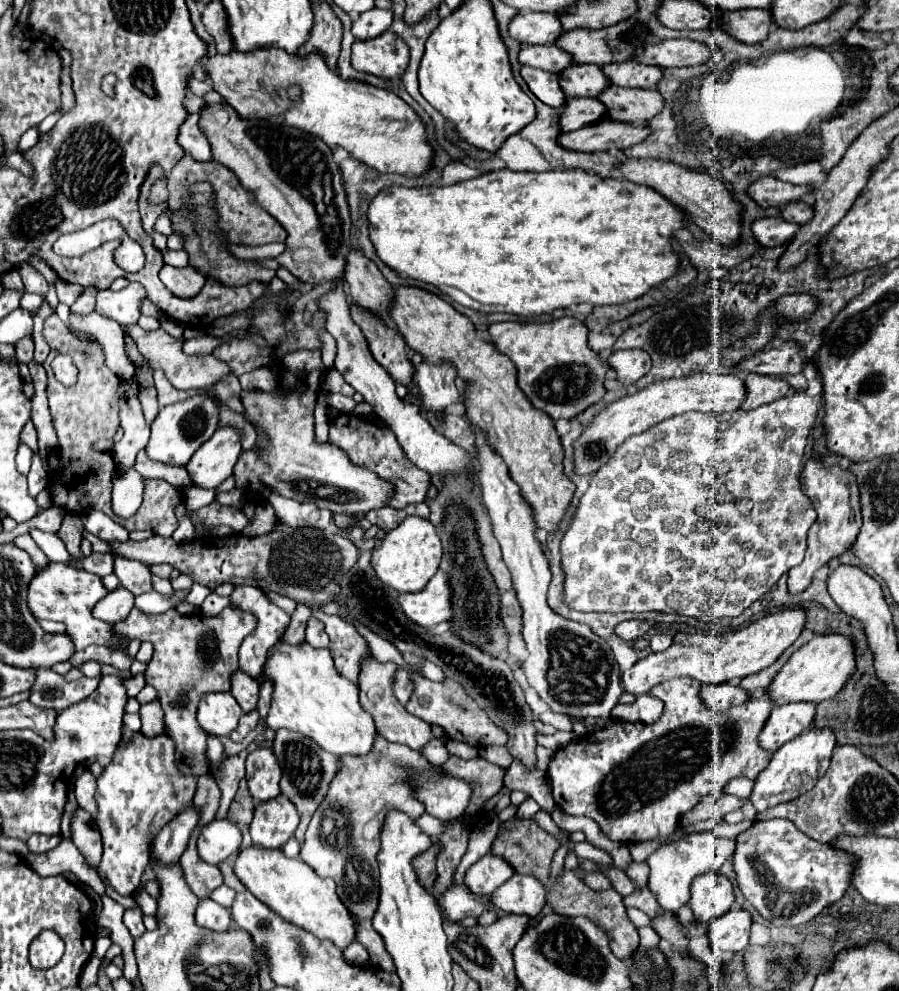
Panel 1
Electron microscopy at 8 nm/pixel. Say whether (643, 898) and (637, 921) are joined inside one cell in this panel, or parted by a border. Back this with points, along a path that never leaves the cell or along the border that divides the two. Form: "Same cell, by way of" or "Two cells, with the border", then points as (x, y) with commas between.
Two cells, with the border (626, 906), (634, 906), (638, 909), (641, 909), (642, 911), (644, 911), (644, 913), (646, 913), (646, 915), (650, 916), (650, 919), (652, 921)

